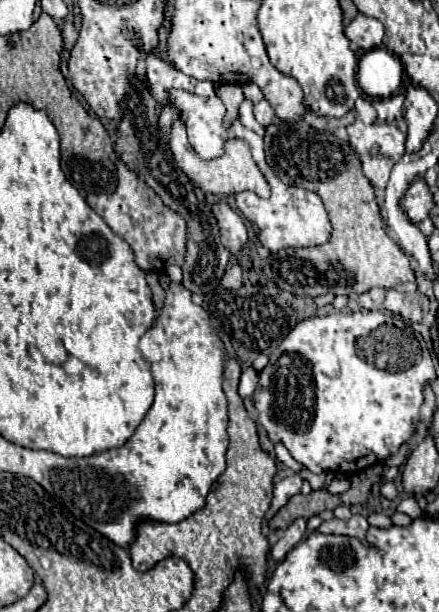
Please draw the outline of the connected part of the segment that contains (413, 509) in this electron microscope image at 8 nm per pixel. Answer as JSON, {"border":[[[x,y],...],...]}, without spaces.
{"border":[[[405,497],[399,505],[397,505],[397,511],[401,511],[401,513],[407,513],[411,519],[415,519],[415,517],[421,517],[421,509],[419,509],[419,505],[417,505],[417,501],[413,499],[413,497]]]}

